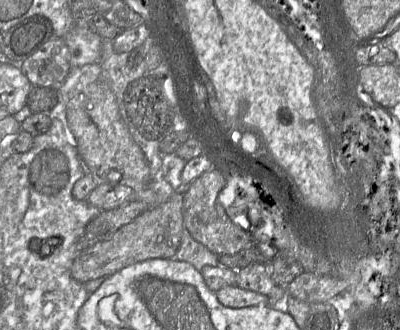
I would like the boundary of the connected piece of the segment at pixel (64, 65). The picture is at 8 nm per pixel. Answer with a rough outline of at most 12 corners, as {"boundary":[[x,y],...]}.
{"boundary":[[64,39],[19,67],[33,86],[58,87],[71,70]]}

